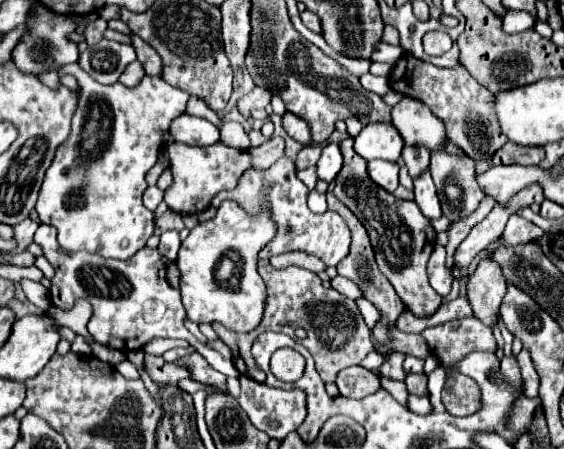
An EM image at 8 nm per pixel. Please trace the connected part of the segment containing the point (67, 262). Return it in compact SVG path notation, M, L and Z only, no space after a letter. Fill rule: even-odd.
M39 225L39 229L35 231L35 237L33 241L37 245L41 245L43 249L43 255L45 259L55 267L55 277L51 279L51 289L59 289L55 293L55 299L53 299L53 305L59 307L59 309L71 309L75 299L83 297L87 299L91 305L93 305L93 317L87 325L91 337L95 339L95 343L99 345L107 345L111 349L119 349L119 351L135 351L135 349L141 349L145 347L145 343L149 343L151 339L157 339L157 337L173 337L173 339L185 339L189 341L189 344L195 348L199 354L201 354L206 361L215 370L223 373L227 377L239 377L240 373L237 371L234 363L231 360L226 360L220 353L210 348L206 343L197 341L189 331L187 327L183 325L185 321L185 307L181 303L181 295L179 295L179 289L171 287L165 279L165 265L161 261L161 255L157 249L149 249L149 247L143 247L141 251L137 251L131 259L127 261L117 261L117 259L105 259L101 255L95 255L95 253L87 253L87 251L77 251L77 253L67 253L59 247L57 243L57 231L55 227L51 225Z

